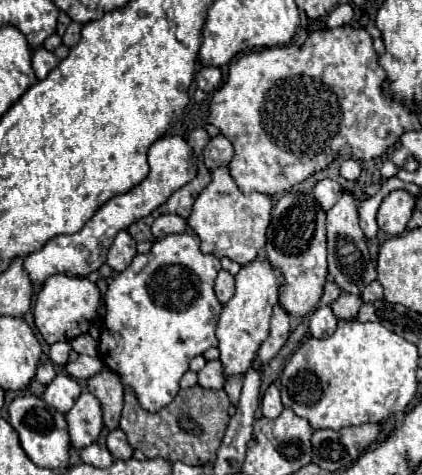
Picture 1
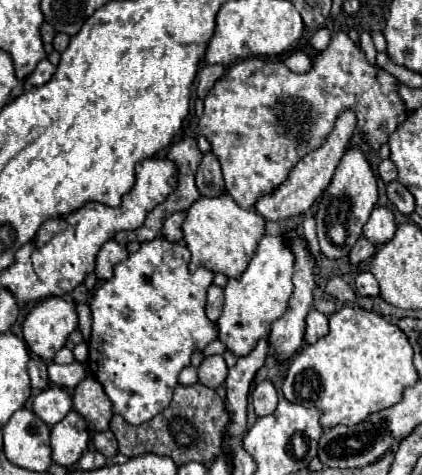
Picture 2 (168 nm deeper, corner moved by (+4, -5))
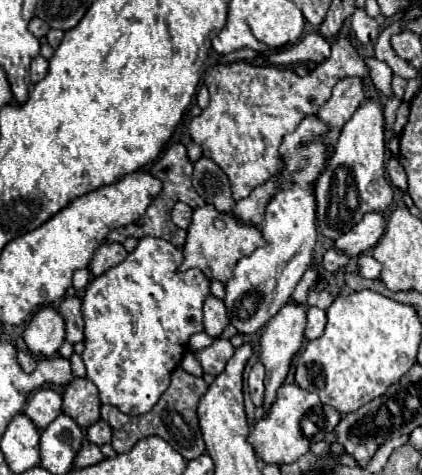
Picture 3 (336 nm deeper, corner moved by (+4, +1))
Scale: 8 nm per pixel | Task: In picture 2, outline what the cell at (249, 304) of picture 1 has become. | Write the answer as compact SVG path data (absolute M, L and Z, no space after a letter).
M265 234L259 242L259 250L251 258L247 270L241 274L239 280L231 278L225 286L225 304L223 314L217 322L219 340L227 344L231 352L237 356L245 356L253 350L259 338L267 336L271 322L281 318L287 310L287 302L293 292L293 250L289 250L289 240L279 234L271 236Z

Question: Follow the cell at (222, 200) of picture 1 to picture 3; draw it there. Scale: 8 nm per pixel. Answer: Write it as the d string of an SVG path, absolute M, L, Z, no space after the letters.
M205 204L193 210L191 224L187 228L187 242L183 246L185 260L179 272L189 270L189 268L201 268L205 276L209 276L211 280L225 282L233 276L233 268L237 266L237 262L249 256L249 252L253 252L259 246L265 246L265 240L257 226L241 222L235 214L219 212L213 204Z

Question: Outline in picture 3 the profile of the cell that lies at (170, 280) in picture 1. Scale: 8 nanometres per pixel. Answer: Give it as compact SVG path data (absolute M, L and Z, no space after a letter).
M145 236L121 264L87 284L83 296L85 350L81 358L87 368L87 378L99 388L101 404L111 404L129 416L149 412L169 388L171 372L181 364L189 350L189 338L203 332L203 302L209 294L211 280L199 268L179 272L177 268L181 262L183 252L177 246L163 238Z

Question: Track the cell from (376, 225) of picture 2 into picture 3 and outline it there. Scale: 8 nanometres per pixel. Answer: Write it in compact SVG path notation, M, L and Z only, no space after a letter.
M369 212L345 236L335 240L335 248L339 248L341 252L349 254L351 258L357 258L363 252L371 250L379 242L379 238L383 236L385 228L387 228L385 218L379 212Z

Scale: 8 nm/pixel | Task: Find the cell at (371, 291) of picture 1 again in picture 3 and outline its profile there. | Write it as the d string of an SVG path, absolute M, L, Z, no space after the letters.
M361 254L361 256L359 256L357 268L359 268L359 274L361 274L363 278L375 280L375 278L379 278L379 274L381 274L381 264L379 264L373 256L367 256L367 254Z

